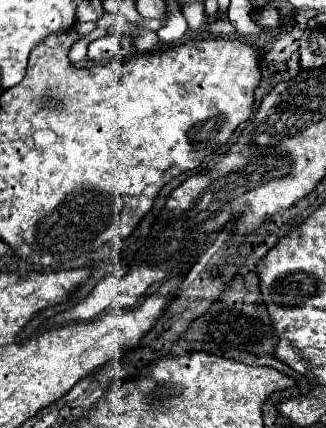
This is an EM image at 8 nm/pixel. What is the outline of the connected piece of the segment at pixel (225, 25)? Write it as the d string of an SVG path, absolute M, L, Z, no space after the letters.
M218 19L218 22L212 22L209 26L209 32L213 35L226 34L232 36L236 34L236 28L226 19Z

